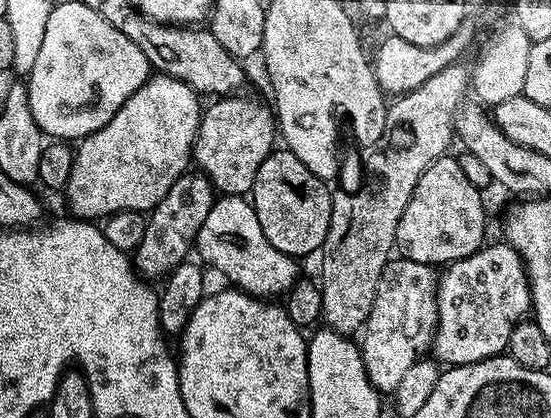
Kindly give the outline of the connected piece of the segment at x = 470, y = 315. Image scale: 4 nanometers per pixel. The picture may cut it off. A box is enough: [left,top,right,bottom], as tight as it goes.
[431,242,531,365]

